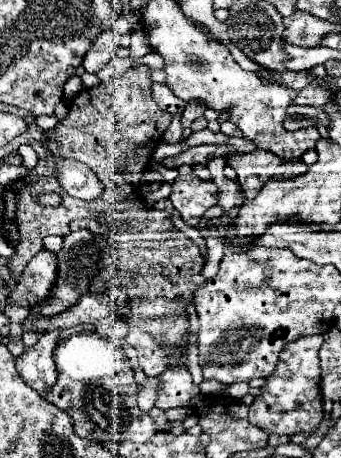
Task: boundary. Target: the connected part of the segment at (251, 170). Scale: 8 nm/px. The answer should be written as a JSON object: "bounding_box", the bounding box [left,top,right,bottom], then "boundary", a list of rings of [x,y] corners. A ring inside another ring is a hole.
{"bounding_box":[227,149,307,199],"boundary":[[[255,149],[253,153],[233,153],[227,157],[227,163],[239,173],[243,175],[241,179],[241,187],[245,189],[245,197],[253,199],[257,195],[257,189],[261,189],[261,185],[265,185],[267,179],[271,177],[281,177],[281,179],[289,179],[295,175],[305,173],[307,165],[297,161],[297,163],[271,163],[267,151]]]}

